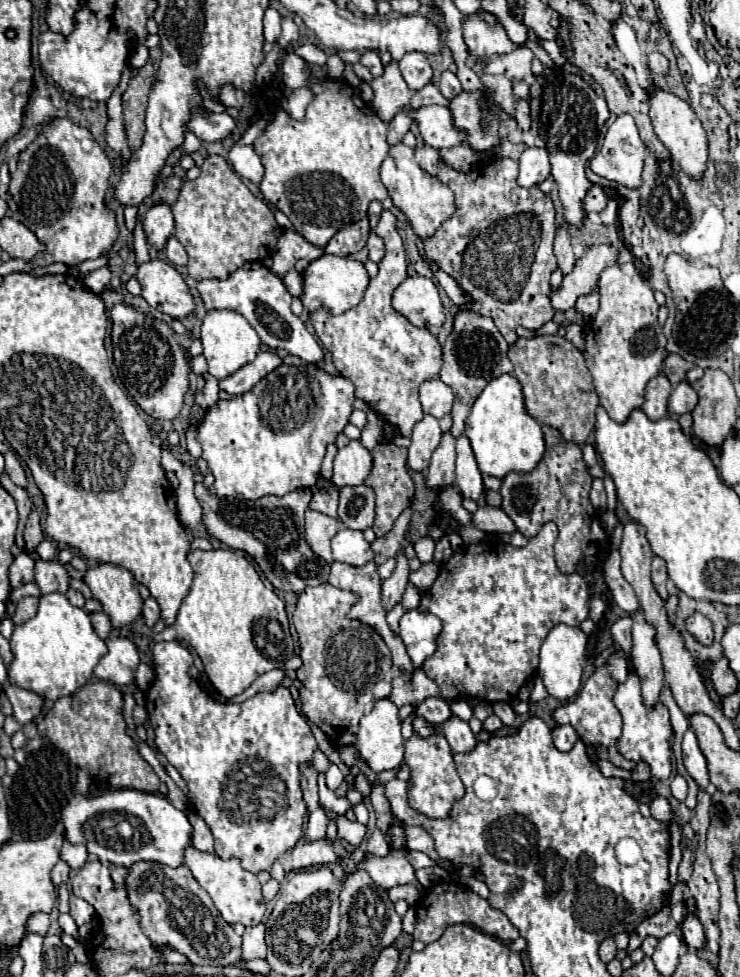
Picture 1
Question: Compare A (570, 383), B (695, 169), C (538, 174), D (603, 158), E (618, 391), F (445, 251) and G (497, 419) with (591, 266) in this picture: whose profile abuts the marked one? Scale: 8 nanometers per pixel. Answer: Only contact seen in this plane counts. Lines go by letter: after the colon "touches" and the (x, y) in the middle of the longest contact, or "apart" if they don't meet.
A: apart
B: apart
C: apart
D: apart
E: touches (601, 274)
F: touches (551, 302)
G: apart

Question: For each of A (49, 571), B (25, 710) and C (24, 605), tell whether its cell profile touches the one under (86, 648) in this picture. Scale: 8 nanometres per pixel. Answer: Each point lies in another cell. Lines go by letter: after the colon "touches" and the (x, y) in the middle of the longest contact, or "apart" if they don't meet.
A: touches (53, 592)
B: touches (27, 689)
C: touches (33, 616)

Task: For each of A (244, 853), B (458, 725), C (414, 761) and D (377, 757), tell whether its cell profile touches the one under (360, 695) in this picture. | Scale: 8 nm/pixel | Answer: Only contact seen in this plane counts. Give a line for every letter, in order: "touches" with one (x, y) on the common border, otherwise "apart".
A: touches (302, 713)
B: apart
C: apart
D: touches (360, 719)

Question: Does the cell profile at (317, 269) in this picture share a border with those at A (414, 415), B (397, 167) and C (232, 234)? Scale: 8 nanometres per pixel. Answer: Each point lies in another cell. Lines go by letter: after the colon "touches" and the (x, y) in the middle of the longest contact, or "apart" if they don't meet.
A: touches (348, 309)
B: apart
C: apart

